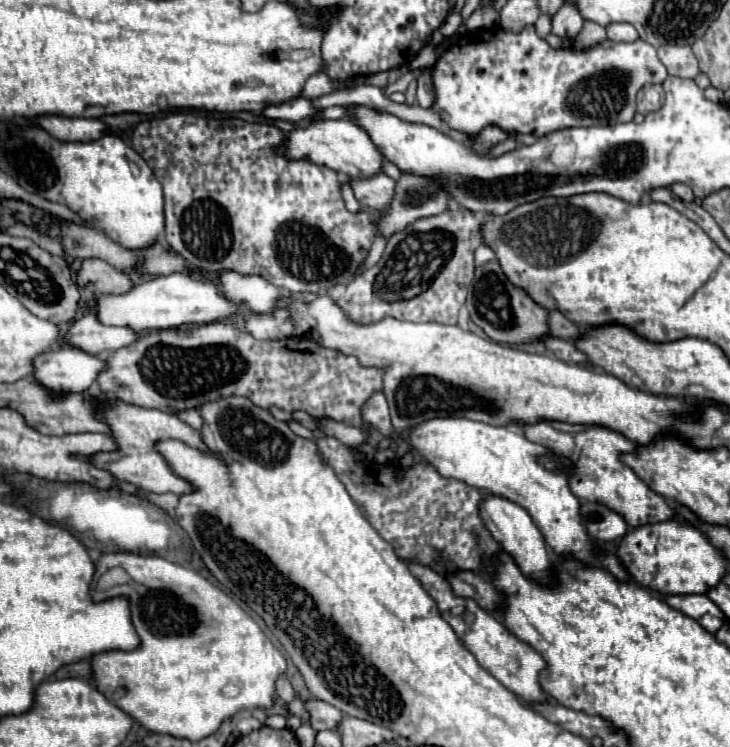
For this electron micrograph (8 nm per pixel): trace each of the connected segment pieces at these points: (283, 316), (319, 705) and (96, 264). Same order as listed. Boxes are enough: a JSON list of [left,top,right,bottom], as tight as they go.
[[246,310,294,340],[304,698,342,730],[76,258,132,294]]

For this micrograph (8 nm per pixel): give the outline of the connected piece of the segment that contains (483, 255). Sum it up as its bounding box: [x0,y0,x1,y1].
[476,244,494,266]

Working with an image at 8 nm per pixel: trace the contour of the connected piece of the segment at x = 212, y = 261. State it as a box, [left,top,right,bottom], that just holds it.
[130,112,378,292]

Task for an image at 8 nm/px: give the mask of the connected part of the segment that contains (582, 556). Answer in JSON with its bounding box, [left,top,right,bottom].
[408,416,596,564]

